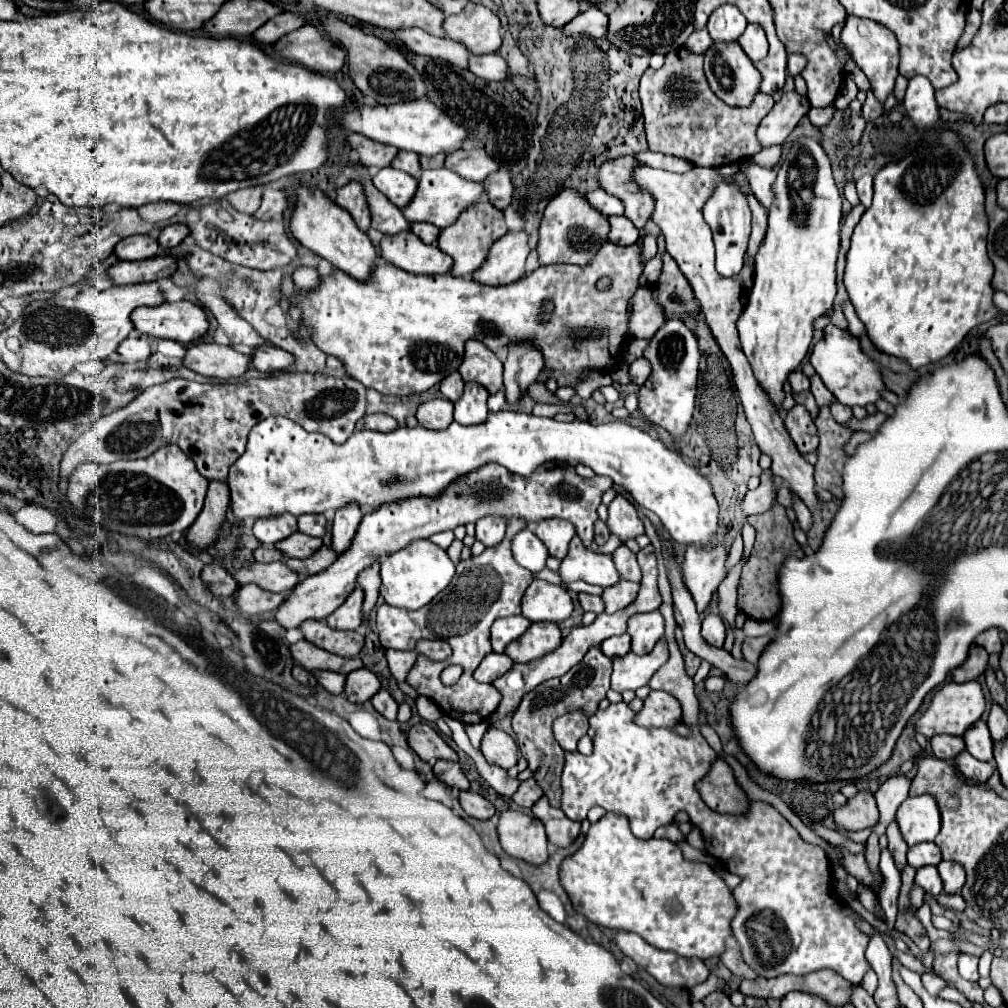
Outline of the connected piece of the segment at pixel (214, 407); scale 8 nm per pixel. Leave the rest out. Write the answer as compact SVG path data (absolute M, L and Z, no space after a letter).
M273 372L265 378L253 378L237 384L199 384L183 378L173 378L165 384L157 384L143 390L127 406L95 420L93 426L87 432L83 432L65 452L61 460L61 478L69 476L77 464L89 460L109 464L115 460L147 458L149 454L153 454L165 444L177 444L189 458L193 458L197 470L207 480L223 482L227 480L229 466L245 452L249 430L263 418L285 416L295 420L309 432L321 432L329 436L335 444L343 444L355 432L355 422L365 416L365 408L367 408L367 388L359 380L349 376L335 378L325 374L305 374L305 372Z

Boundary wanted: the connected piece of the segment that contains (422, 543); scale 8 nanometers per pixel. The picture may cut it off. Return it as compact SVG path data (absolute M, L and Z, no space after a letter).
M413 540L403 550L397 550L395 554L389 554L381 560L381 596L391 606L419 610L421 606L429 604L441 590L445 590L453 576L455 564L449 560L443 548L431 540Z

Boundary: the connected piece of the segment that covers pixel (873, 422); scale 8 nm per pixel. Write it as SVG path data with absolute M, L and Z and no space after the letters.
M875 412L875 414L869 414L867 418L863 418L863 420L857 420L855 416L845 424L849 430L865 430L865 432L877 432L877 428L881 426L881 422L885 420L885 414L881 414L881 412Z

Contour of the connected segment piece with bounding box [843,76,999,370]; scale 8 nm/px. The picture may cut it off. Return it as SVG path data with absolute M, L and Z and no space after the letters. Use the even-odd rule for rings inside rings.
M925 76L909 80L903 106L915 126L921 128L923 142L907 158L891 162L875 174L873 204L865 210L853 230L843 274L849 300L853 302L859 320L865 324L873 346L889 356L905 360L913 370L939 362L951 354L969 330L999 316L991 302L993 264L985 248L985 192L973 160L961 150L957 136L949 134L949 130L933 130L941 120L933 92L935 90Z

